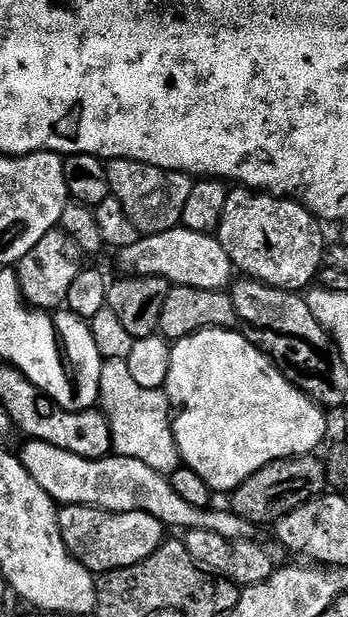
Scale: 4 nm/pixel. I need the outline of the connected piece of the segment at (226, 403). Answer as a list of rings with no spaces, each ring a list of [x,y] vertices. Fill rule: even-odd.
[[[212,327],[196,331],[176,340],[172,348],[171,369],[163,390],[169,396],[173,436],[182,464],[195,469],[214,493],[232,493],[268,463],[314,454],[324,441],[329,423],[323,408],[307,398],[240,330]]]

